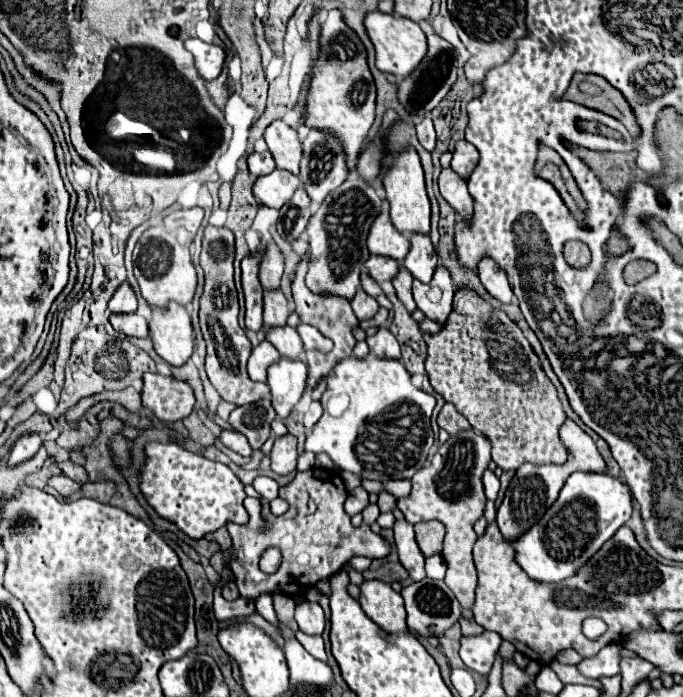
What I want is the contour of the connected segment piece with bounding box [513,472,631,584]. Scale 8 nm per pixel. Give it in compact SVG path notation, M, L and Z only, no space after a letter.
M575 472L565 482L557 502L521 540L517 540L517 562L535 582L555 584L579 572L581 566L631 518L631 490L609 474Z

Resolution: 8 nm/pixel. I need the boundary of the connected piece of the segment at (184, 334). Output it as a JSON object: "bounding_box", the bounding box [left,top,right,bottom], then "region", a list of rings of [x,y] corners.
{"bounding_box":[149,304,195,366],"region":[[[169,304],[167,310],[153,308],[149,330],[155,352],[171,366],[183,366],[191,358],[195,336],[191,316],[181,304]]]}

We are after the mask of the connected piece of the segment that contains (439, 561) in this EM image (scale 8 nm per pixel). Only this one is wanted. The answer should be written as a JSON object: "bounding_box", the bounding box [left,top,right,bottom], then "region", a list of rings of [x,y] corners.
{"bounding_box":[425,556,445,578],"region":[[[431,556],[425,562],[425,570],[429,578],[443,578],[445,576],[445,562],[441,556]]]}

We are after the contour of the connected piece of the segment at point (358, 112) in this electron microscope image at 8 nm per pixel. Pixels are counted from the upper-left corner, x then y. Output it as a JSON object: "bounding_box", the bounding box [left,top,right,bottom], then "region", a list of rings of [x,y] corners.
{"bounding_box":[305,8,375,170],"region":[[[333,8],[321,24],[321,56],[309,84],[305,124],[311,128],[327,128],[329,132],[337,132],[345,144],[349,170],[353,170],[357,164],[357,152],[361,152],[361,144],[365,144],[373,120],[375,82],[367,66],[367,50],[359,36],[343,20],[341,10]]]}

